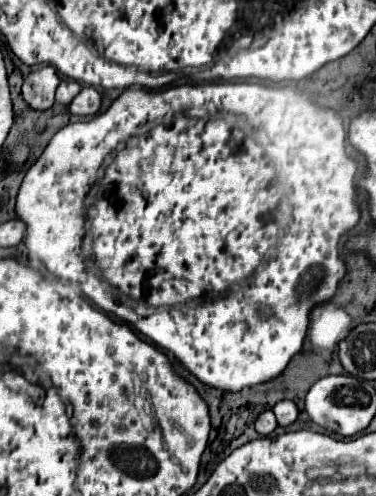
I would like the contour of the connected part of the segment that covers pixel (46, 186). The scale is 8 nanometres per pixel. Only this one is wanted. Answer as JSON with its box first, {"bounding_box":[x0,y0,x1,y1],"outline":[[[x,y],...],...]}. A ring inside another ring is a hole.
{"bounding_box":[16,77,360,393],"outline":[[[250,77],[250,78],[251,78],[251,82],[250,82],[250,83],[237,83],[237,82],[232,82],[232,81],[219,81],[219,82],[210,82],[210,83],[202,83],[202,85],[180,85],[180,87],[170,87],[170,89],[166,89],[166,91],[156,91],[156,93],[154,93],[154,91],[146,91],[146,89],[126,89],[126,91],[124,91],[124,93],[122,93],[122,95],[120,95],[120,97],[118,97],[118,99],[116,99],[116,101],[114,101],[114,103],[112,103],[112,105],[110,105],[110,107],[108,107],[108,109],[106,109],[106,111],[104,111],[104,113],[98,113],[98,115],[94,115],[94,117],[92,117],[92,119],[90,119],[90,121],[88,121],[88,123],[80,123],[80,121],[78,121],[78,123],[70,123],[70,125],[66,125],[66,127],[64,127],[64,129],[60,129],[60,131],[58,131],[58,133],[56,133],[56,135],[54,135],[54,137],[52,137],[52,139],[50,139],[50,145],[46,145],[46,149],[44,149],[44,151],[42,151],[42,155],[40,155],[40,157],[38,157],[38,161],[36,161],[36,163],[34,163],[34,165],[32,165],[32,167],[30,167],[30,169],[28,169],[28,171],[26,171],[26,177],[24,177],[24,181],[22,181],[22,185],[20,185],[20,189],[18,189],[18,195],[16,195],[16,219],[20,219],[20,221],[22,221],[22,223],[26,223],[26,233],[24,233],[24,247],[26,247],[26,253],[28,253],[28,257],[30,257],[30,259],[36,259],[36,261],[40,261],[40,263],[42,263],[42,265],[44,265],[44,267],[46,267],[46,269],[48,269],[48,271],[50,271],[50,273],[52,273],[52,275],[56,275],[56,277],[58,277],[58,279],[64,279],[64,281],[70,281],[70,283],[76,283],[76,285],[78,285],[78,287],[80,287],[80,289],[82,289],[82,293],[84,293],[84,295],[94,295],[94,293],[100,293],[100,295],[108,295],[108,297],[110,297],[110,303],[116,303],[116,305],[118,305],[118,307],[120,307],[120,309],[128,309],[128,307],[126,307],[126,305],[120,305],[120,303],[118,303],[118,301],[116,301],[116,299],[114,299],[114,295],[122,295],[122,297],[128,297],[128,299],[132,299],[132,301],[144,301],[144,303],[146,303],[146,305],[148,305],[148,307],[154,307],[154,309],[160,309],[160,307],[170,307],[170,309],[168,309],[168,310],[167,310],[167,311],[161,311],[161,313],[154,313],[154,315],[150,315],[150,317],[146,317],[146,319],[134,319],[134,321],[130,321],[130,319],[126,319],[126,317],[124,317],[124,321],[126,321],[126,323],[130,323],[130,325],[134,325],[134,327],[136,327],[136,329],[138,329],[138,331],[140,331],[140,333],[142,333],[142,335],[146,335],[146,337],[148,337],[148,339],[152,339],[152,341],[154,341],[154,343],[156,343],[156,345],[158,345],[158,347],[160,347],[160,349],[164,349],[164,351],[168,351],[168,353],[170,353],[170,355],[174,355],[174,357],[176,357],[176,359],[178,359],[178,361],[180,361],[180,365],[182,365],[182,367],[184,367],[184,369],[186,369],[186,371],[188,371],[188,373],[192,373],[192,375],[194,375],[194,377],[196,377],[196,379],[198,379],[198,381],[200,381],[200,383],[204,383],[204,385],[208,385],[208,387],[212,387],[212,389],[220,389],[220,391],[226,391],[226,393],[236,393],[236,391],[242,391],[242,389],[244,389],[244,387],[254,387],[254,385],[260,385],[260,383],[268,383],[268,381],[272,381],[272,379],[276,379],[276,377],[278,377],[278,375],[280,375],[280,373],[282,373],[282,371],[284,371],[284,369],[286,369],[286,365],[288,365],[288,363],[290,363],[290,359],[292,359],[292,357],[294,357],[294,355],[298,355],[298,353],[300,353],[300,351],[302,351],[302,347],[304,347],[304,339],[306,339],[306,335],[308,335],[308,327],[310,327],[310,311],[312,311],[312,307],[316,307],[316,305],[320,305],[320,303],[326,303],[326,301],[330,301],[330,299],[332,299],[332,297],[334,297],[334,295],[336,295],[336,293],[338,293],[338,287],[340,287],[340,283],[342,283],[342,281],[344,281],[344,277],[346,277],[346,273],[348,273],[348,267],[346,267],[346,259],[344,259],[344,255],[342,255],[342,249],[340,249],[340,241],[342,241],[342,237],[344,237],[344,235],[348,235],[348,233],[350,233],[350,229],[354,229],[354,227],[356,227],[356,225],[358,225],[358,223],[360,223],[360,207],[358,207],[358,201],[356,201],[356,195],[358,195],[358,173],[360,173],[360,165],[358,165],[358,161],[356,161],[356,159],[354,159],[354,157],[350,157],[350,155],[348,155],[348,151],[346,151],[346,137],[344,137],[344,133],[342,133],[342,117],[340,117],[340,115],[338,115],[338,113],[336,113],[336,111],[334,111],[334,109],[328,109],[328,107],[320,107],[320,106],[319,106],[319,105],[317,105],[317,104],[315,104],[315,103],[314,103],[314,97],[312,97],[312,93],[310,93],[310,91],[304,91],[304,89],[300,89],[300,87],[292,87],[292,81],[268,81],[268,79],[258,79],[258,77]],[[108,157],[110,157],[110,163],[108,163],[108,167],[106,167],[106,179],[108,179],[108,177],[110,177],[110,185],[114,185],[114,195],[110,195],[110,201],[108,201],[108,199],[106,199],[106,197],[100,197],[100,199],[98,199],[98,197],[96,197],[96,195],[94,195],[94,193],[96,193],[96,191],[94,191],[94,189],[92,189],[92,193],[90,193],[90,181],[94,181],[94,179],[96,179],[96,171],[98,171],[98,167],[102,167],[102,165],[104,165],[104,161],[106,161],[106,159],[108,159]],[[88,193],[90,193],[90,195],[92,195],[92,205],[90,205],[90,209],[88,209],[88,211],[86,211],[86,195],[88,195]],[[89,250],[90,250],[90,253],[89,253],[89,258],[88,258],[88,259],[89,259],[89,260],[88,260],[88,261],[87,261],[87,262],[86,262],[86,261],[85,261],[85,258],[84,258],[84,256],[83,256],[83,252],[84,252],[84,253],[86,253],[86,252],[87,252],[87,251],[89,251]]]}

